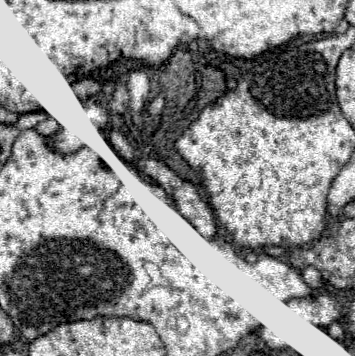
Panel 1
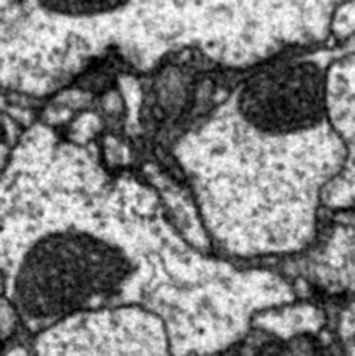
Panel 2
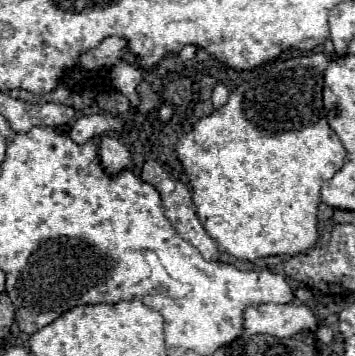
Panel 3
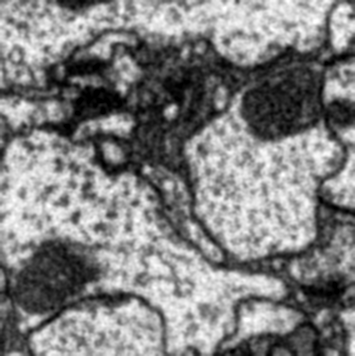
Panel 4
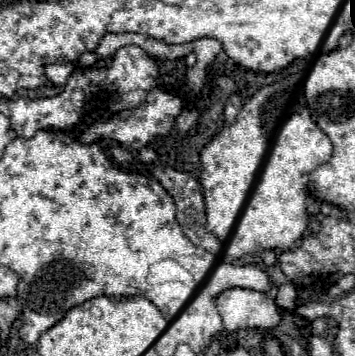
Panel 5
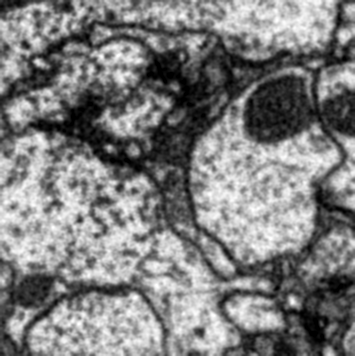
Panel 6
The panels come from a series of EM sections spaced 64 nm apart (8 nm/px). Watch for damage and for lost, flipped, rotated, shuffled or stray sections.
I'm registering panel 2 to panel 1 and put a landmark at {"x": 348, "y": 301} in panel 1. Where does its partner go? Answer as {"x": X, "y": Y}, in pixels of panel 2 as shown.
{"x": 338, "y": 311}

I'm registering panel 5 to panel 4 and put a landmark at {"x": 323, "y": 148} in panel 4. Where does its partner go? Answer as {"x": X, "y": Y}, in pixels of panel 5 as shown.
{"x": 309, "y": 140}

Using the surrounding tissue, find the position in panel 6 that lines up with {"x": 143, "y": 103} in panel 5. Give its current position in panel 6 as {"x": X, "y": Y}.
{"x": 132, "y": 97}

